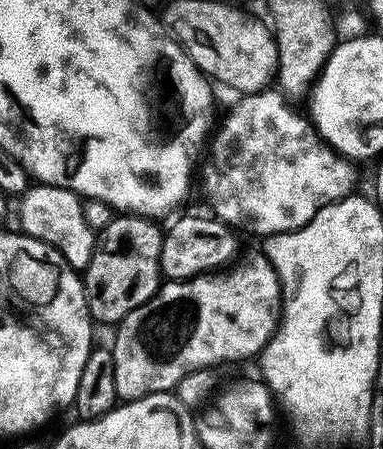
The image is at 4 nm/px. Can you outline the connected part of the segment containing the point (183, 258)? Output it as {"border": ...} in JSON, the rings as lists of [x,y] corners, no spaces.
{"border":[[[214,216],[206,217],[179,218],[171,227],[166,227],[159,258],[159,269],[164,279],[190,280],[222,271],[236,261],[235,253],[239,250],[236,231]]]}

